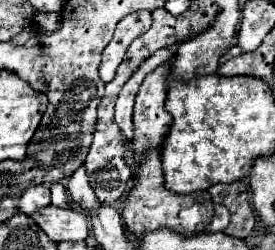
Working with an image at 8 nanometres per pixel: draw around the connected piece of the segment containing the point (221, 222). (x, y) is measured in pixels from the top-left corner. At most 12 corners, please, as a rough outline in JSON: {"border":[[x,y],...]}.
{"border":[[215,205],[215,215],[205,229],[223,231],[229,225],[225,205]]}

